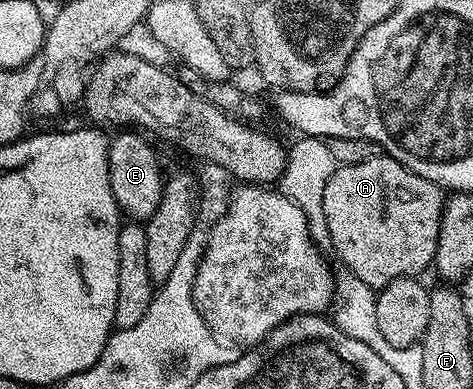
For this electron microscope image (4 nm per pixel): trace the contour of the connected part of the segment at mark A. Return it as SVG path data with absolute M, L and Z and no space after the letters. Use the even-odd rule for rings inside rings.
M377 156L358 164L337 165L330 184L326 184L326 196L322 196L324 223L328 229L326 238L332 241L337 256L344 261L343 269L358 276L367 286L379 288L399 278L415 278L432 266L445 201L446 194L441 187L410 172L393 158Z

